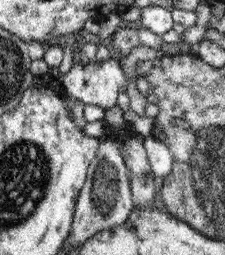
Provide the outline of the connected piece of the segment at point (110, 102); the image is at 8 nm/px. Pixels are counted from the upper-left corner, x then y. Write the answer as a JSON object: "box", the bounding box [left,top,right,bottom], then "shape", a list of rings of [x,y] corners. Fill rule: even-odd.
{"box":[58,57,131,112],"shape":[[[114,57],[101,64],[89,61],[88,65],[74,64],[58,80],[65,95],[84,104],[98,105],[107,112],[116,106],[118,88],[131,82]]]}

